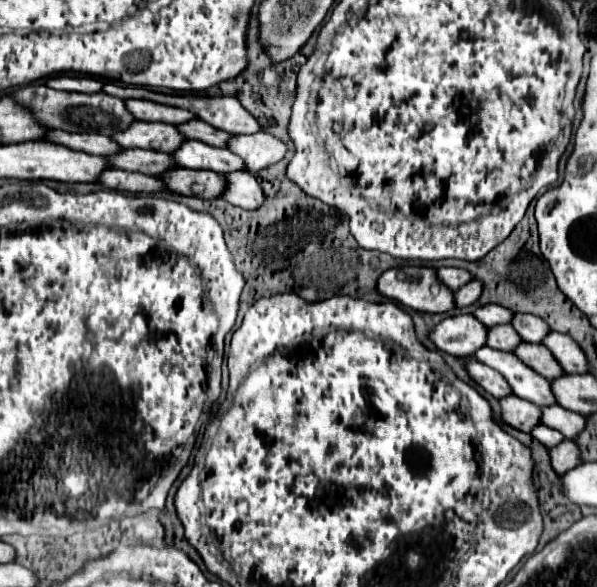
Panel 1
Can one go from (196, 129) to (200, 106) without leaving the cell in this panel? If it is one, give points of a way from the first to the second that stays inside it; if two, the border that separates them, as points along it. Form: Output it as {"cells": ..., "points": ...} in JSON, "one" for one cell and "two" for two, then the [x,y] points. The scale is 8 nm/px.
{"cells":"two","points":[[195,118],[200,118],[202,121],[212,125],[212,127],[227,131],[235,136]]}

